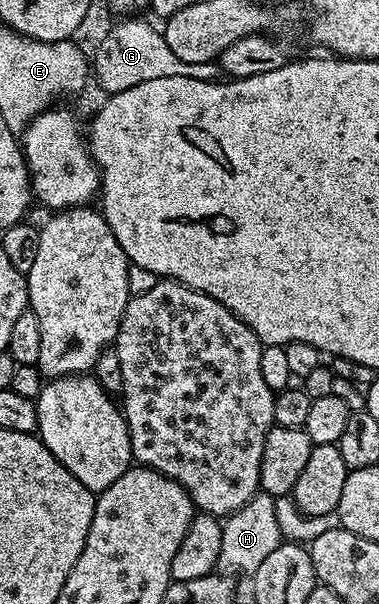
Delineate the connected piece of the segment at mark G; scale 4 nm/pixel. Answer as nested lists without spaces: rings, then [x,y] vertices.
[[[126,17],[118,21],[101,41],[94,57],[92,55],[92,73],[105,94],[119,93],[151,79],[186,77],[190,63],[184,63],[173,54],[159,28],[154,29],[140,17]]]

